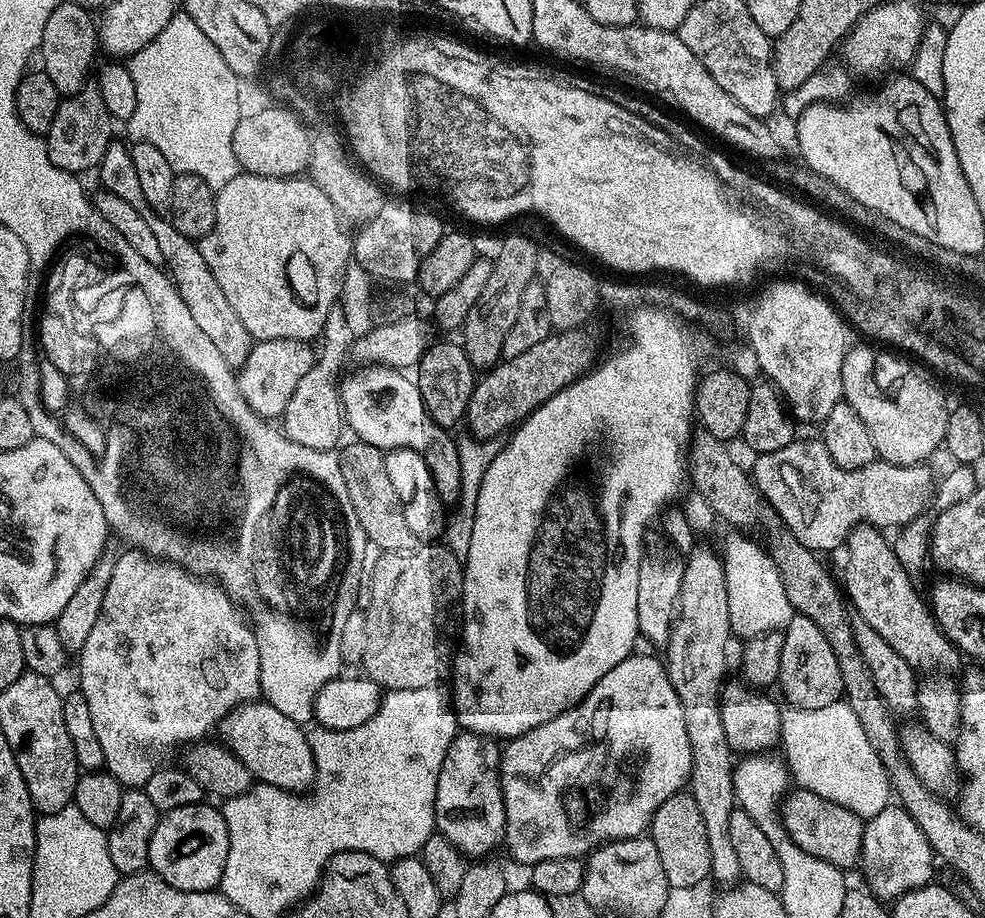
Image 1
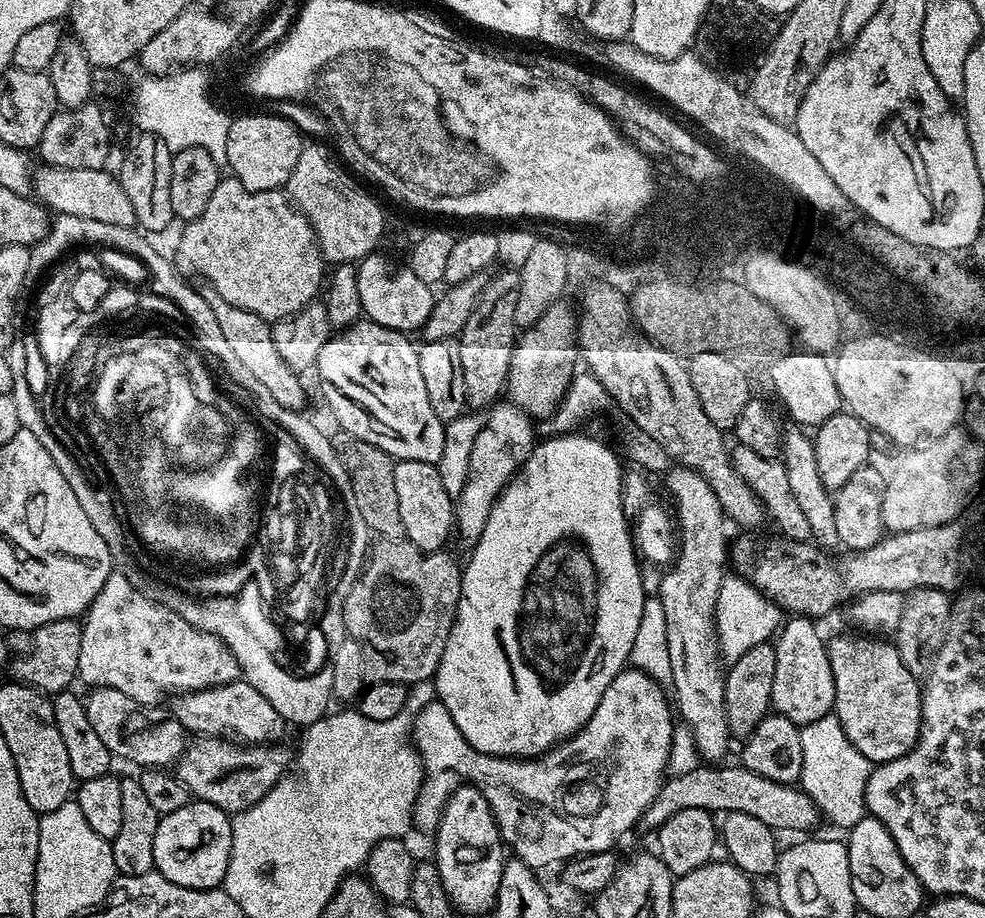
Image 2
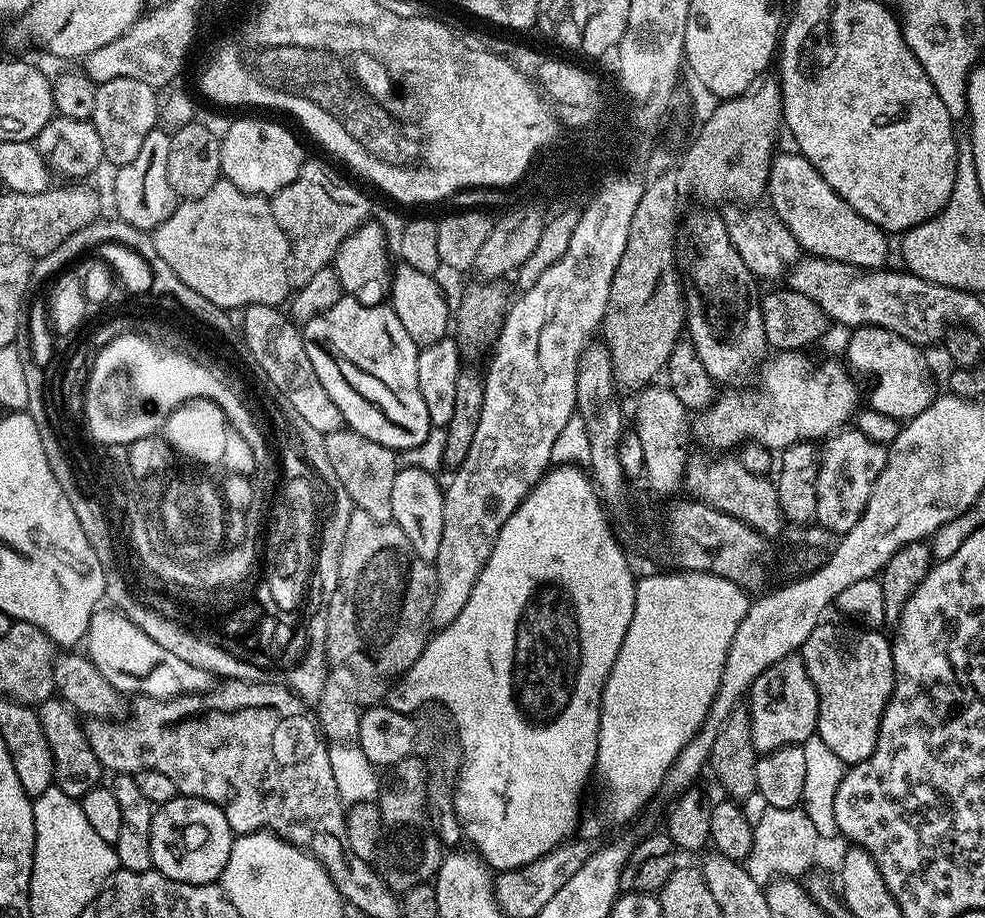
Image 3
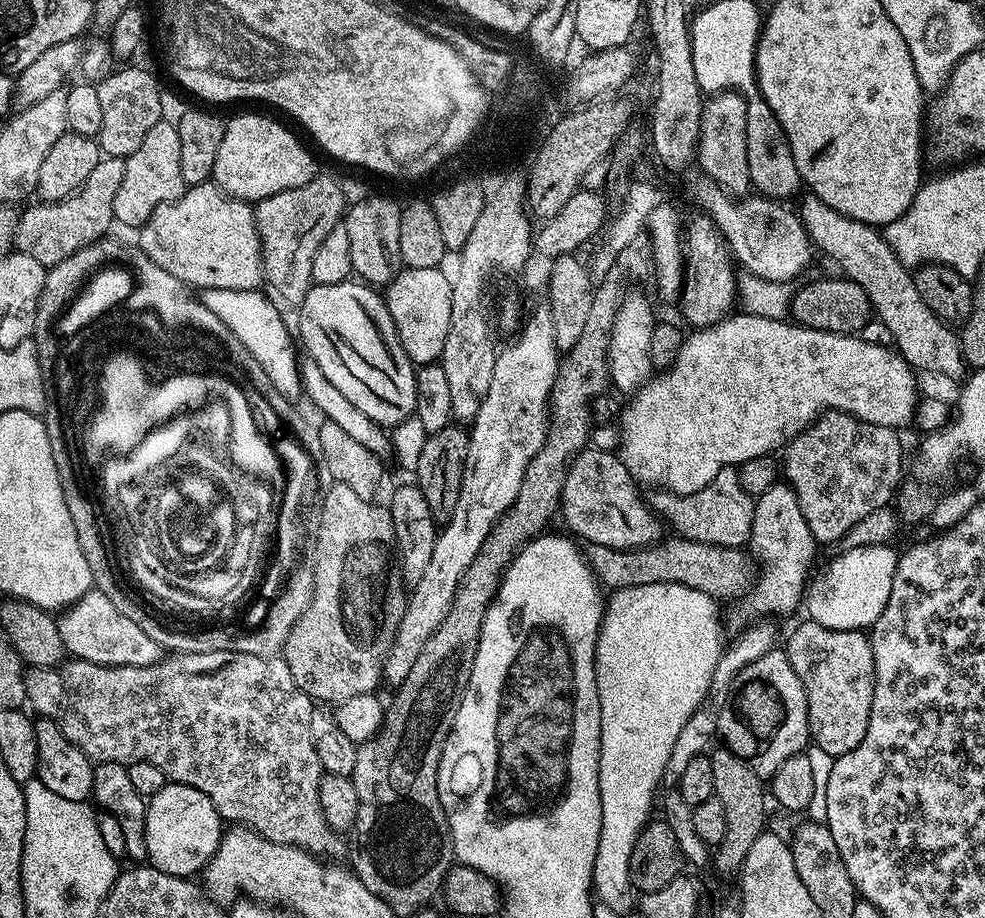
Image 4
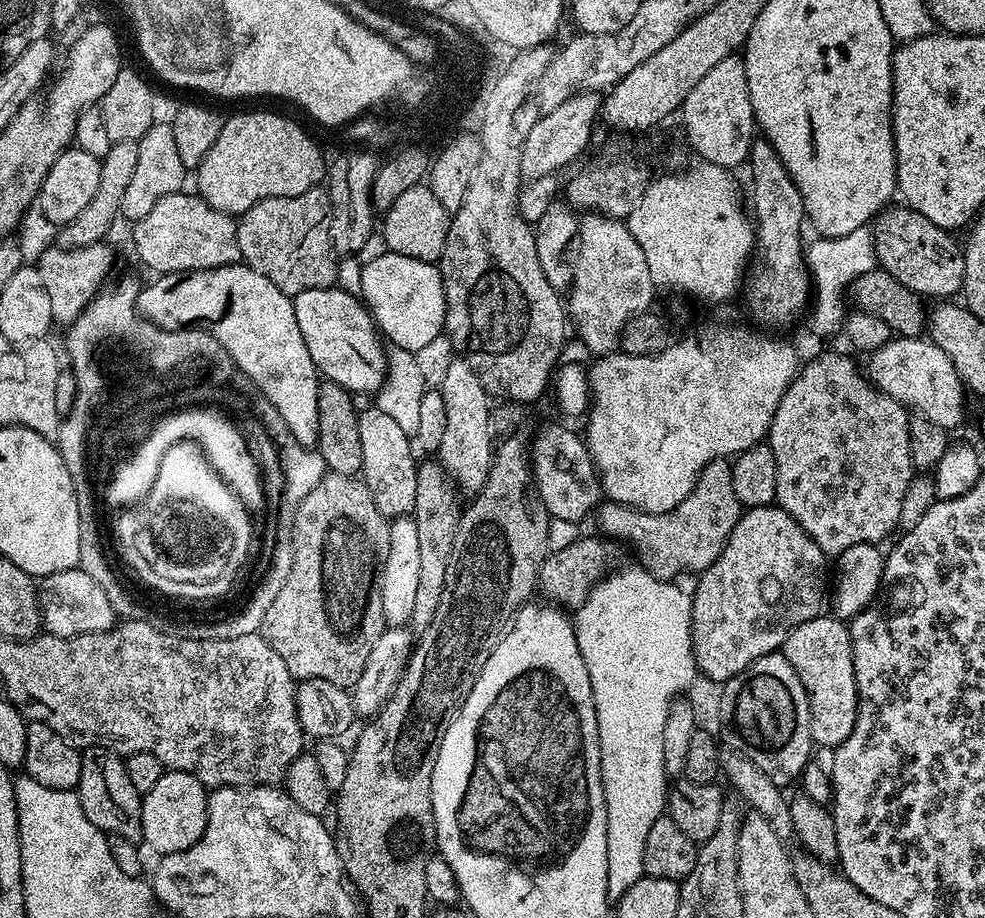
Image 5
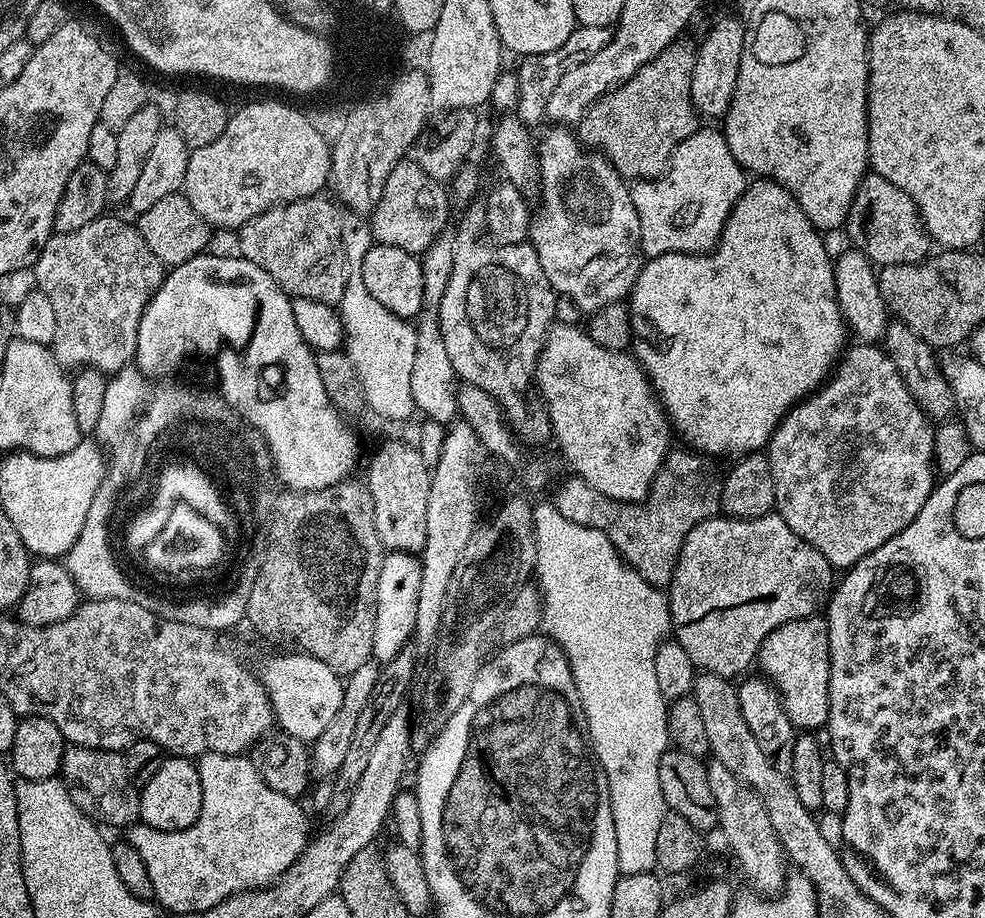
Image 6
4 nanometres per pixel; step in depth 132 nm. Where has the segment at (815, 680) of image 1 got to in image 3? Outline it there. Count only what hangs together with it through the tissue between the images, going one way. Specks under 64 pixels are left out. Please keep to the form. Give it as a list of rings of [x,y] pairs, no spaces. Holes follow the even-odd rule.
[[[799,654],[774,662],[748,689],[746,707],[750,734],[757,753],[773,752],[782,746],[803,745],[814,735],[818,722],[818,694]]]

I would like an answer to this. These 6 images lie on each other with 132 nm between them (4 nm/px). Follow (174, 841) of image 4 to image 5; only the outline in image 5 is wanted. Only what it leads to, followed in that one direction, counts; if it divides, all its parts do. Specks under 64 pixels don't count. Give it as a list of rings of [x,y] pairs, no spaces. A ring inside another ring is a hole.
[[[165,770],[162,778],[149,792],[143,793],[142,834],[143,843],[149,844],[160,856],[169,856],[182,850],[190,850],[194,842],[202,838],[208,821],[209,789],[189,772]]]

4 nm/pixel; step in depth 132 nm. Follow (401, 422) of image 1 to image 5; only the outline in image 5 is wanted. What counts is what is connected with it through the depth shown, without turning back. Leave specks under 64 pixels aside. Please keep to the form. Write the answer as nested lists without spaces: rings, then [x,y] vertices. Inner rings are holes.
[[[333,286],[302,290],[302,294],[293,299],[292,305],[298,330],[302,330],[302,342],[306,342],[306,350],[310,350],[310,358],[319,375],[325,380],[338,382],[338,386],[353,394],[379,392],[388,372],[386,344],[363,299]]]

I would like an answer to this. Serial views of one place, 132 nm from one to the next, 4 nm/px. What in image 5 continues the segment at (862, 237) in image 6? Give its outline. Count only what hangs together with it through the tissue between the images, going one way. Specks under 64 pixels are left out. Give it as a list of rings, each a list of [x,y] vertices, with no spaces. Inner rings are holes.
[[[889,206],[871,221],[876,263],[921,298],[952,298],[964,287],[964,250],[951,231],[934,226],[913,208]]]

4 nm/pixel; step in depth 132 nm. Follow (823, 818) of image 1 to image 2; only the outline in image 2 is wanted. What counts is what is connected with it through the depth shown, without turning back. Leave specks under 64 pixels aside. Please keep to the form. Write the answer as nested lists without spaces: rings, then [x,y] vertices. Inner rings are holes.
[[[701,766],[689,772],[669,775],[654,802],[650,802],[650,806],[646,806],[646,810],[641,814],[639,827],[645,828],[649,834],[655,833],[666,821],[674,818],[678,810],[706,810],[713,814],[751,814],[753,818],[766,822],[766,826],[781,833],[784,831],[808,834],[816,823],[821,823],[820,811],[804,793],[803,788],[770,782],[768,778],[762,778],[762,774],[754,774],[754,770],[746,770],[743,766],[720,767],[724,766]]]

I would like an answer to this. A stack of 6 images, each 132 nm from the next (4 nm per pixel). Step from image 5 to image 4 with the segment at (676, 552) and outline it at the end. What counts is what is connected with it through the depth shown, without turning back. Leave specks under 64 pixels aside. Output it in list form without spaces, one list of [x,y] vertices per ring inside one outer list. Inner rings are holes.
[[[735,467],[718,470],[711,482],[694,494],[680,496],[667,490],[649,492],[652,493],[647,493],[646,496],[648,507],[677,537],[694,542],[712,543],[714,546],[744,548],[752,535],[756,501],[742,488],[742,482],[738,482]]]

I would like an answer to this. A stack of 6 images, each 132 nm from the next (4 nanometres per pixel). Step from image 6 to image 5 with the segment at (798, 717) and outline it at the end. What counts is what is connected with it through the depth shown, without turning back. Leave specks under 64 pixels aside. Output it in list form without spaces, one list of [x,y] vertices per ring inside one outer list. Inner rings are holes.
[[[832,614],[818,615],[790,632],[784,640],[782,651],[790,666],[794,666],[800,675],[808,695],[813,745],[824,750],[835,750],[850,734],[856,721],[856,679],[848,624]]]

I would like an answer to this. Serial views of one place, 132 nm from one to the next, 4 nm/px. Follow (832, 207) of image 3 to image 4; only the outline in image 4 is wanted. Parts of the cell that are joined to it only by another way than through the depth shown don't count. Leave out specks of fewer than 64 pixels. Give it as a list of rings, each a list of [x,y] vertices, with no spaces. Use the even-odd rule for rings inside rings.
[[[811,194],[805,197],[800,208],[798,207],[798,215],[813,245],[819,251],[821,248],[844,271],[841,273],[847,279],[858,282],[858,286],[866,290],[875,319],[883,322],[886,330],[890,330],[895,351],[899,352],[913,369],[940,371],[952,380],[963,381],[966,365],[957,329],[937,318],[935,310],[925,302],[916,287],[913,273],[905,268],[894,250],[890,250],[883,235],[873,225],[846,218],[846,214],[838,214],[838,210],[830,210],[830,206],[822,202],[822,198]]]

